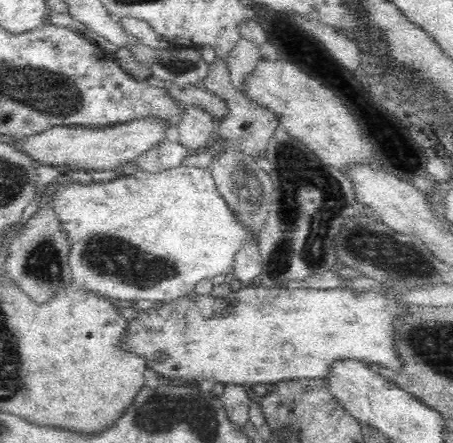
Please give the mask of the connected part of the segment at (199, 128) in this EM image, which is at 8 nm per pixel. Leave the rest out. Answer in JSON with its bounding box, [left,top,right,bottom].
[178,106,216,152]

